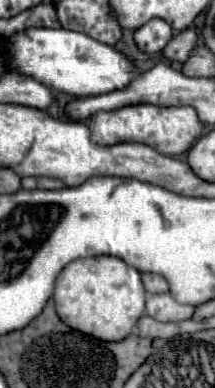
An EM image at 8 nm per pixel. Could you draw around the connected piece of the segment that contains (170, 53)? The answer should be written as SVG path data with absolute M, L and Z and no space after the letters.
M187 28L171 38L171 42L163 50L163 56L171 62L185 62L195 44L197 44L197 32L193 28Z

